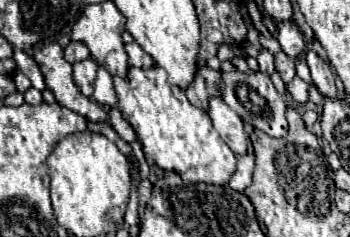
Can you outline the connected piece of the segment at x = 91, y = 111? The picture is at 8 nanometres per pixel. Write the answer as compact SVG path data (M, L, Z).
M58 42L44 44L34 50L34 60L44 74L46 88L52 90L56 102L70 108L76 114L86 116L88 120L102 120L108 122L108 114L102 106L92 104L90 98L82 96L72 80L72 64L64 60L62 46Z

